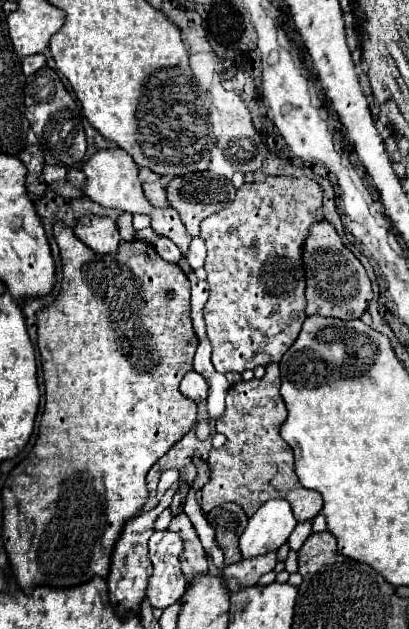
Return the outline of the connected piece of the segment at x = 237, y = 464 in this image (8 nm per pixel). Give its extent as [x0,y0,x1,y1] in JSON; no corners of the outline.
[202,363,322,521]

